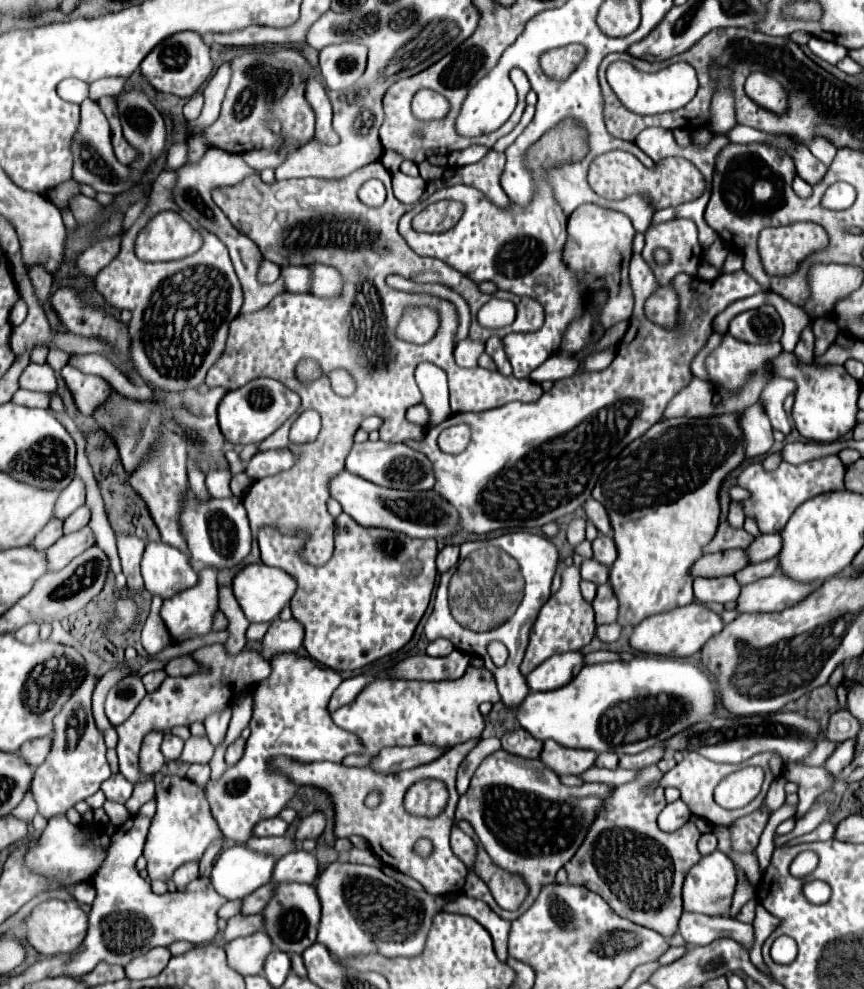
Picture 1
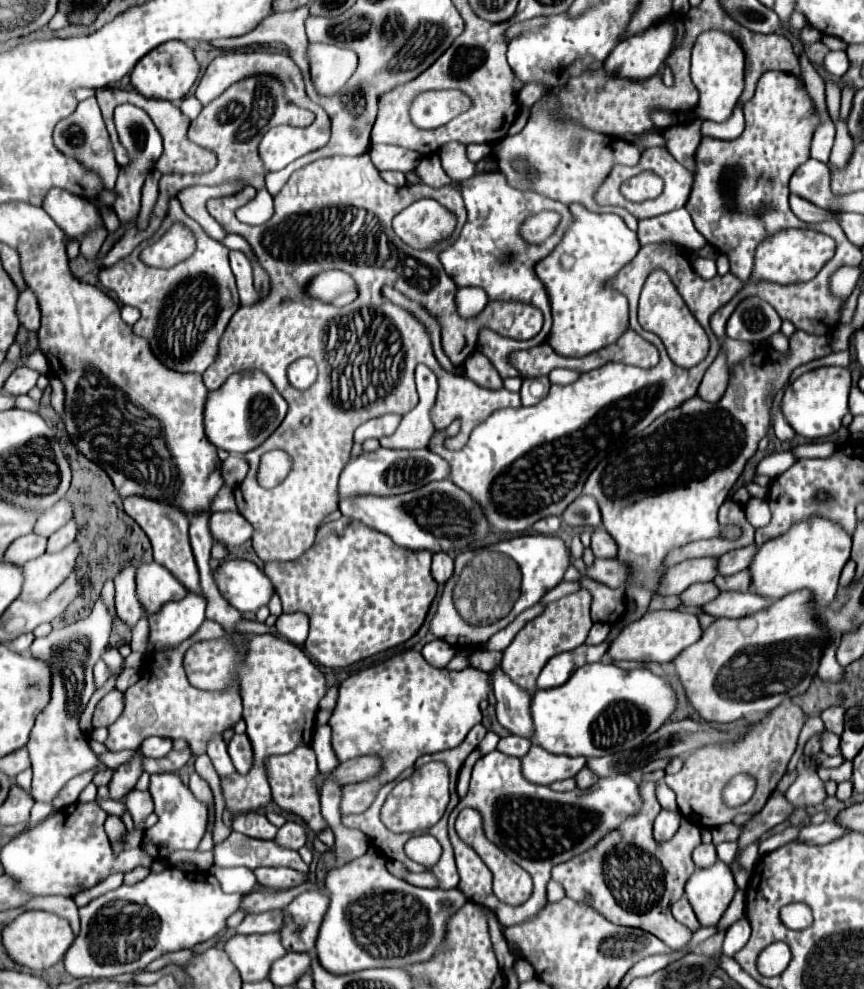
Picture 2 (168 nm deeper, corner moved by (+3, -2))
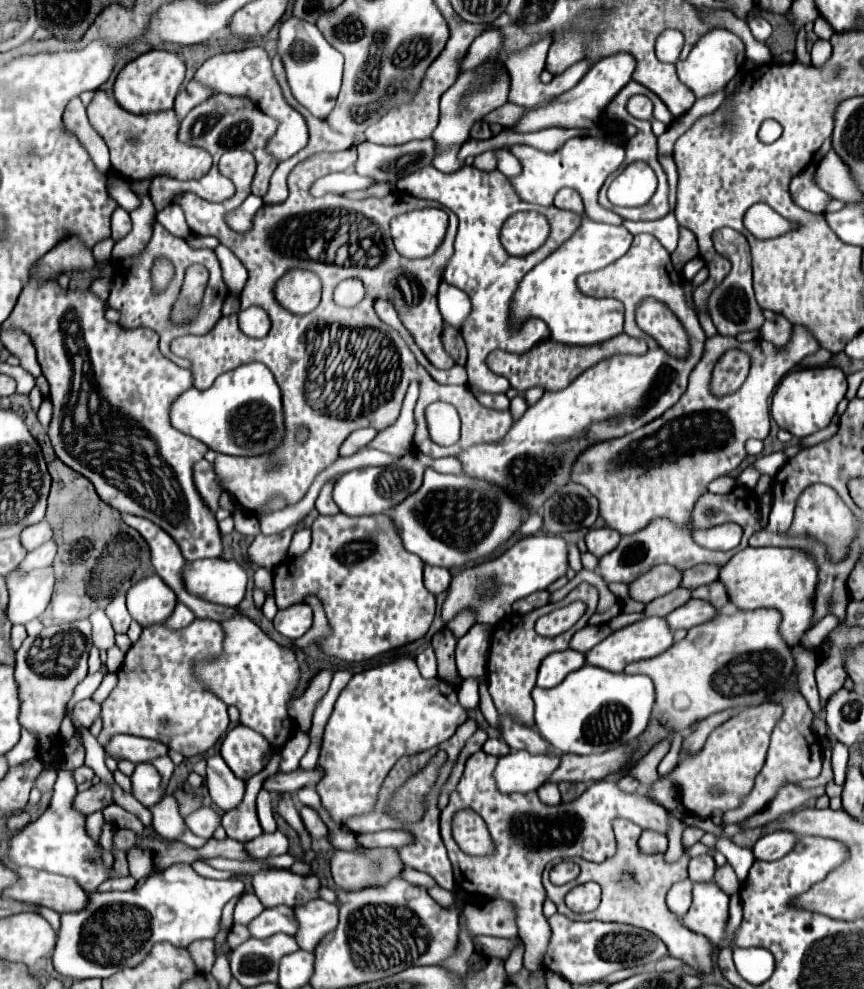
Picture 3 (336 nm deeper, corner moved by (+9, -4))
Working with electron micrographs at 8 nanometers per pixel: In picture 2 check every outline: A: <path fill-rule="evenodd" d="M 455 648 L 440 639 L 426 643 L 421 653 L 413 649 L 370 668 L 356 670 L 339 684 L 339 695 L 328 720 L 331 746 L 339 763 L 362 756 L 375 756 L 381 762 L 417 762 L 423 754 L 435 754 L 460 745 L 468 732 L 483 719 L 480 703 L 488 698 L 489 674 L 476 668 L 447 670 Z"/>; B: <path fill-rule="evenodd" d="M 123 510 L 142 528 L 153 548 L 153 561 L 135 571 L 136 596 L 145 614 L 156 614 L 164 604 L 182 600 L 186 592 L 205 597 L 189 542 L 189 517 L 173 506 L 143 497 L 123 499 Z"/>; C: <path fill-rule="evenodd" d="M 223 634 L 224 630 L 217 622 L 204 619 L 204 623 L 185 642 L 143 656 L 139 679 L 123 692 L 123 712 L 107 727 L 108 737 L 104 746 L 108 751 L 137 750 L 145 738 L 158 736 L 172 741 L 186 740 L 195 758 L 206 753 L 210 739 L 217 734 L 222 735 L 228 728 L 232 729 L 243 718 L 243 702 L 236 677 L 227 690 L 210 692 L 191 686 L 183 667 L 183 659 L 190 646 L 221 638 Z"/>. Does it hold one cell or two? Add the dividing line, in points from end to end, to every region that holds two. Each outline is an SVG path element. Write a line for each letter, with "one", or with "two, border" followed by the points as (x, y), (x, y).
A: two, border (421, 652), (421, 655), (431, 665), (444, 667)
B: two, border (152, 561), (163, 565), (186, 591)
C: one

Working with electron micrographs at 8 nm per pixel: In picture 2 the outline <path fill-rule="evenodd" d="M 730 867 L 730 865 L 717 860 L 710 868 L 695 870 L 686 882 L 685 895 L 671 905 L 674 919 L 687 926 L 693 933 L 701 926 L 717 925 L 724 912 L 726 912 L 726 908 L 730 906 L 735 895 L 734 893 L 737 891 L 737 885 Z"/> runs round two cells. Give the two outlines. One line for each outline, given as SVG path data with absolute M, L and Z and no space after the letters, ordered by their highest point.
M717 860L710 868L695 870L685 885L685 896L700 926L715 926L737 891L730 865Z
M682 896L671 906L671 912L674 919L681 922L684 926L687 926L690 931L695 933L699 928L701 928L687 896Z

